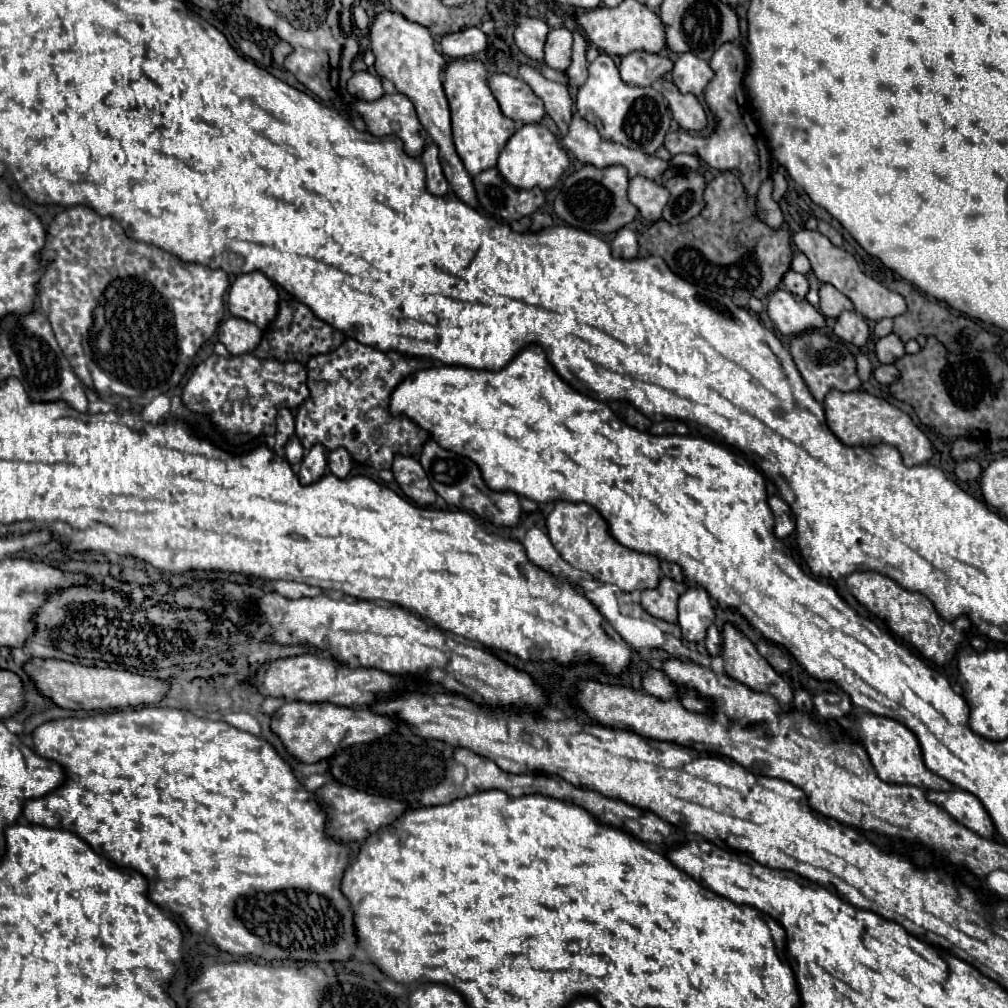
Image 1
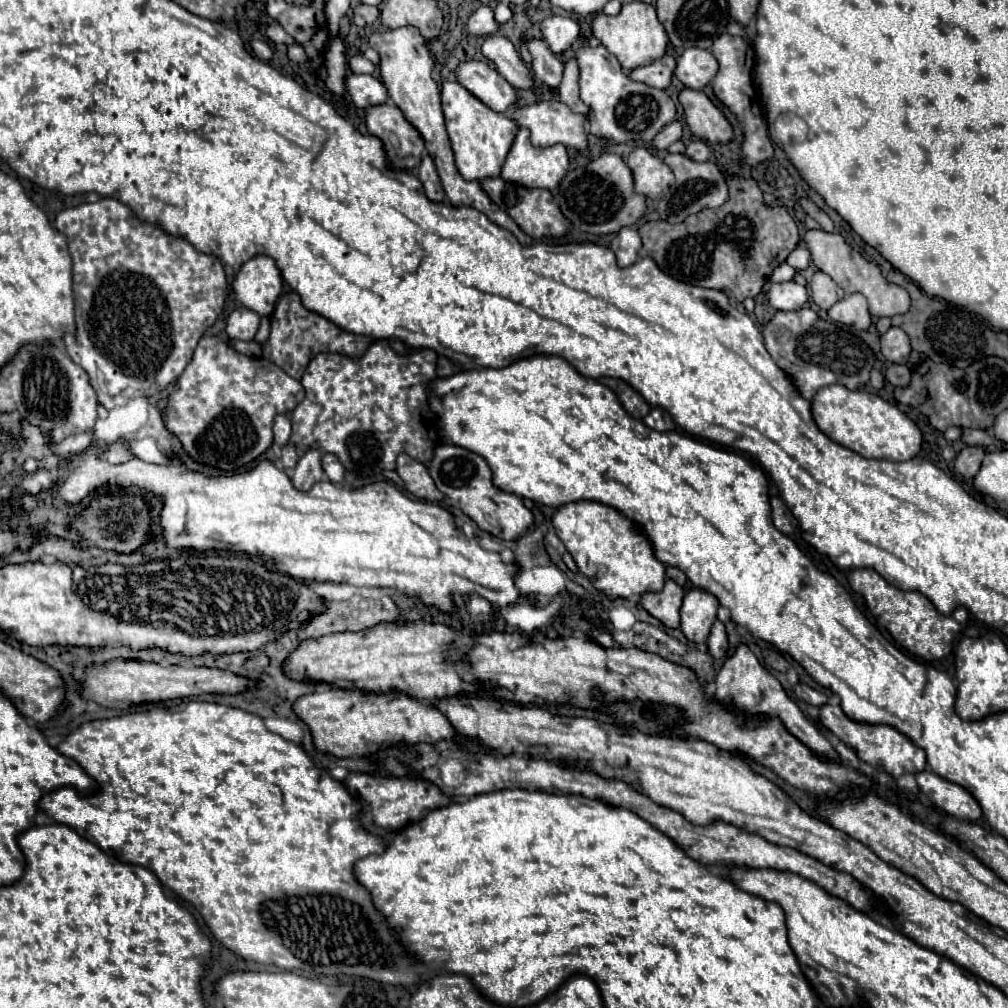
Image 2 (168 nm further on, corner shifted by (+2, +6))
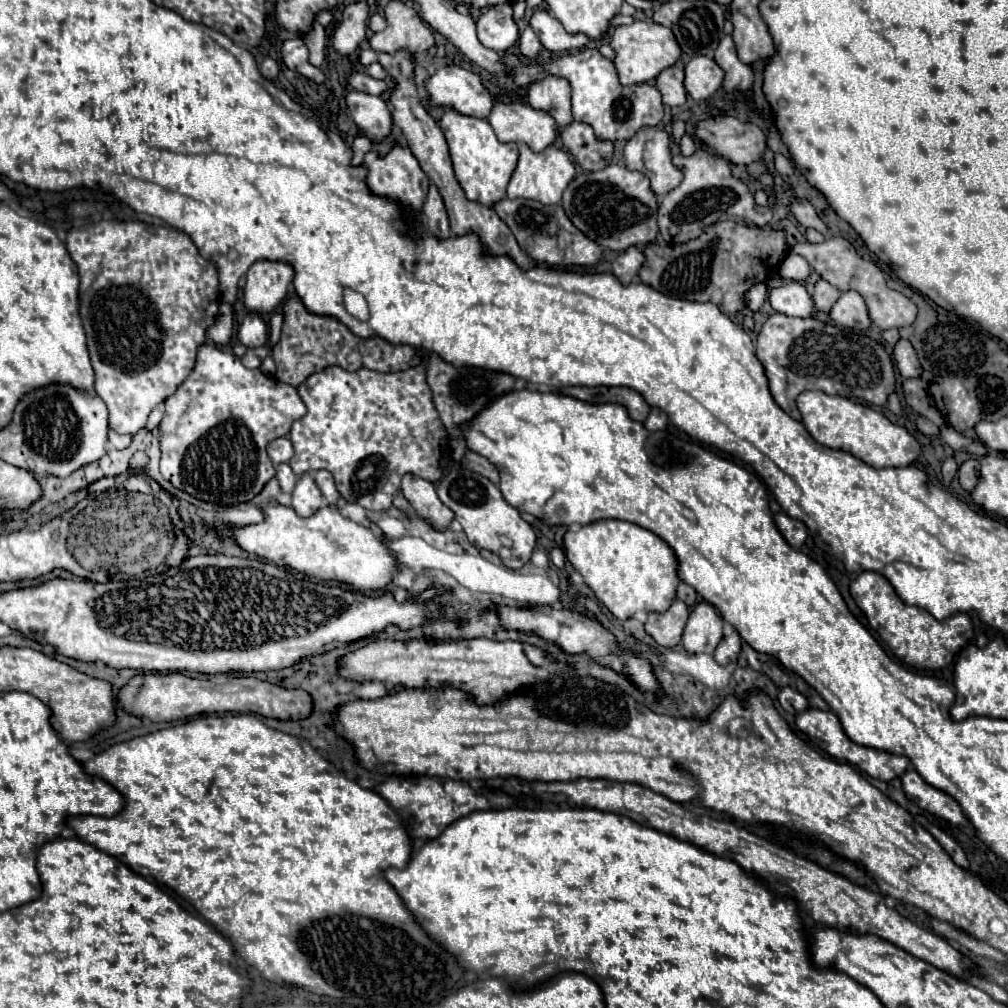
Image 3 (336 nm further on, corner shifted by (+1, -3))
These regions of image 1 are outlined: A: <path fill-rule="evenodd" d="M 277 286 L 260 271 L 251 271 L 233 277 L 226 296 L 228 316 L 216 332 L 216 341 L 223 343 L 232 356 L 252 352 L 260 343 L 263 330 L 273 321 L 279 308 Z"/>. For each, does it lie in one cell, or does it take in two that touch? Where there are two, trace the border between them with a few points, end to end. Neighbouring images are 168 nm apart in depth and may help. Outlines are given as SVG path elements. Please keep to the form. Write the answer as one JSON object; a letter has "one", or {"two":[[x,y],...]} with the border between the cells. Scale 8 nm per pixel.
{"A":{"two":[[228,315],[245,318],[262,330]]}}

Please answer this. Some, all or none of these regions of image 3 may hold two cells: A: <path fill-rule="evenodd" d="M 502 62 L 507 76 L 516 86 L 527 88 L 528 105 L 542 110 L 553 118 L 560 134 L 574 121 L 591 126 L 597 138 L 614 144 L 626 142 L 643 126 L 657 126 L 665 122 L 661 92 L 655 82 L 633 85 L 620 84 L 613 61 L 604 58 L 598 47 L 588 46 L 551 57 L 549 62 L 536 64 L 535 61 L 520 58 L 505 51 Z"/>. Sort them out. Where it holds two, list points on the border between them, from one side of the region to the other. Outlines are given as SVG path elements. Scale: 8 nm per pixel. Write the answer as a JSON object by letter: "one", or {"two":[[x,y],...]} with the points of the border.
{"A":{"two":[[529,88],[535,81],[550,74],[564,77],[570,86],[570,111],[574,120]]}}

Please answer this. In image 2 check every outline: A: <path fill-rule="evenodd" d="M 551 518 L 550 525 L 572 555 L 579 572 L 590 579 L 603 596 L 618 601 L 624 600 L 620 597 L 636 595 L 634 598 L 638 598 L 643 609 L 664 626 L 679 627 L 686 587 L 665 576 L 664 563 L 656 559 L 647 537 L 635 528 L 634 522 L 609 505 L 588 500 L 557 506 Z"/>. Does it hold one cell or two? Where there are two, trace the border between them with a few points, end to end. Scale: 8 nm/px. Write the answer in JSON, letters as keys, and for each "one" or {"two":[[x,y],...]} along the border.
{"A":{"two":[[666,577],[661,589],[657,591],[648,590],[637,597]]}}

